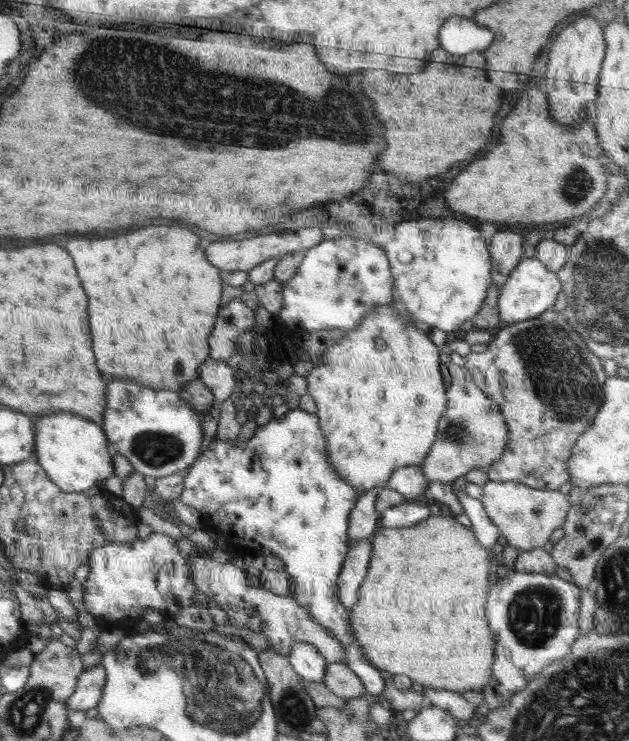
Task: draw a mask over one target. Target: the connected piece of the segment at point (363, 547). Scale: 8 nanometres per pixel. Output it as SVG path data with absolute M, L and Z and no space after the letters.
M366 538L349 542L349 548L337 580L339 601L350 610L358 600L360 585L367 575L372 545Z

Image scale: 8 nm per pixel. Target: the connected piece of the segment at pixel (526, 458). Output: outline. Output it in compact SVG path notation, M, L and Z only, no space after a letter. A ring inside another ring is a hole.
M552 308L545 310L546 314L541 314L534 320L526 320L526 322L516 322L504 330L497 332L495 336L490 340L488 347L482 353L469 353L466 355L465 367L469 370L469 373L473 376L474 384L478 385L480 390L487 394L491 401L494 401L499 406L504 420L507 424L508 436L507 445L499 458L498 462L486 467L487 476L490 482L496 482L500 484L507 484L508 482L518 482L525 484L528 488L534 488L534 490L546 489L546 490L559 490L563 484L570 482L569 471L567 470L567 462L570 455L573 453L573 446L576 444L581 434L593 423L595 414L598 412L600 405L604 402L605 394L603 393L603 386L606 379L609 377L605 373L602 365L602 360L597 355L592 354L588 347L585 345L583 338L566 322L565 315L560 314L558 318L558 312L554 312Z

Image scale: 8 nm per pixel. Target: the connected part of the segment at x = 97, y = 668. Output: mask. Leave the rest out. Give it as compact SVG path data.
M102 663L92 665L78 676L75 691L68 698L66 706L68 716L72 710L86 710L94 712L102 696L102 689L106 680L105 668Z

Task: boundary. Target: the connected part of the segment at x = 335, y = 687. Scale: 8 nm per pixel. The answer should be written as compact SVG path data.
M343 662L327 665L322 682L336 695L343 699L362 696L367 692L363 682Z

